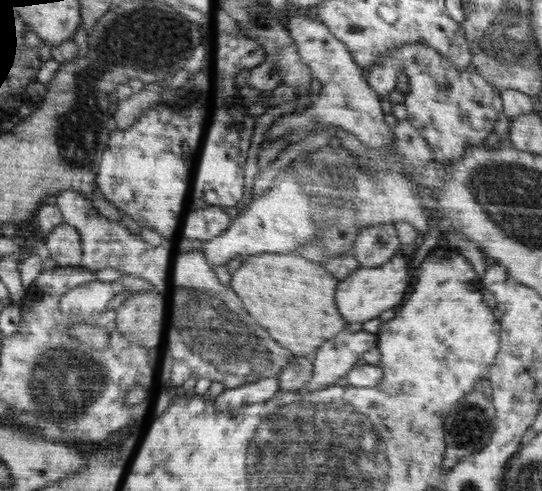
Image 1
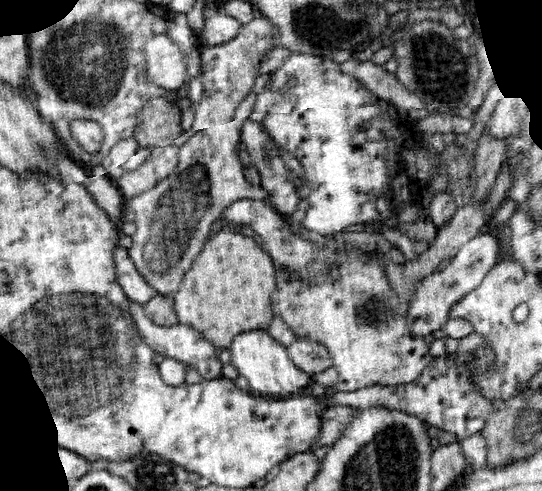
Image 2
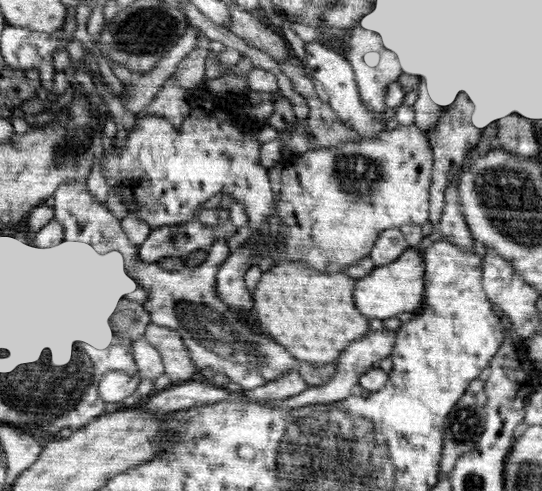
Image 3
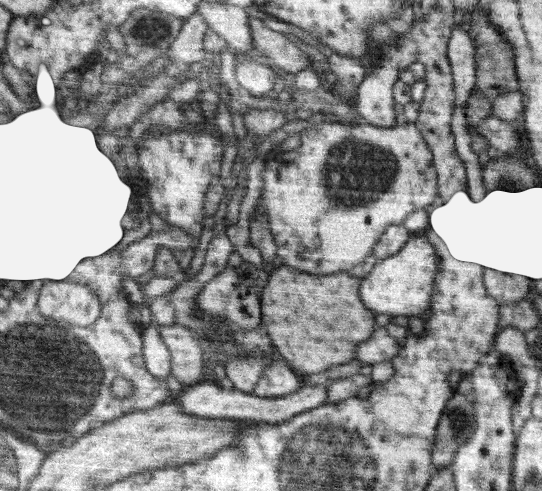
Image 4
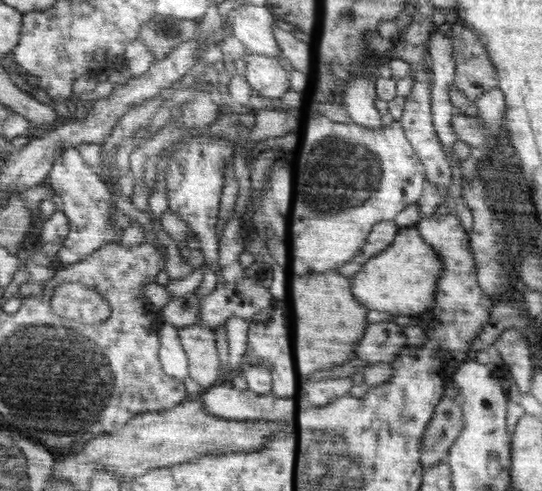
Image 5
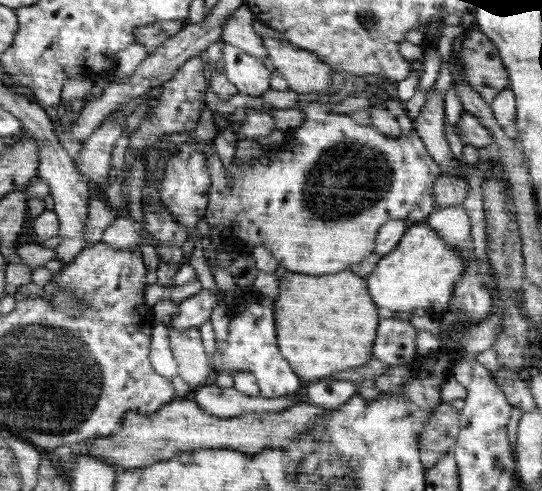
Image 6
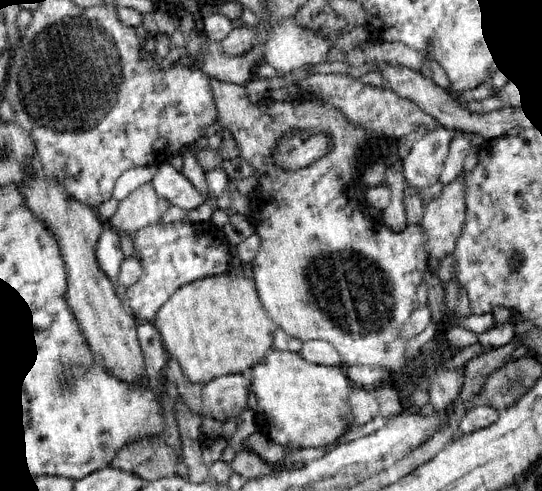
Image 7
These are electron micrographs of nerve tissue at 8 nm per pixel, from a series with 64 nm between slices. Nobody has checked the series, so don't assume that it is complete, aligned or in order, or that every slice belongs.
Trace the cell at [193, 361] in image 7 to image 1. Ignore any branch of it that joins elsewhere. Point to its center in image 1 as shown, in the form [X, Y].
[292, 298]

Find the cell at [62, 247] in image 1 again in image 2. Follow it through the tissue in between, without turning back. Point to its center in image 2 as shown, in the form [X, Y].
[219, 30]

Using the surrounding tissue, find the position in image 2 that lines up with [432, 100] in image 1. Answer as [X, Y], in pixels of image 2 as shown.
[456, 374]

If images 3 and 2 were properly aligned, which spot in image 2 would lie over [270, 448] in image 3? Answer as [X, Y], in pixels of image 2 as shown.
[73, 288]

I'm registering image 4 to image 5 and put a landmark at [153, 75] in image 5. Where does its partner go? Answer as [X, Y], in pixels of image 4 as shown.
[140, 74]

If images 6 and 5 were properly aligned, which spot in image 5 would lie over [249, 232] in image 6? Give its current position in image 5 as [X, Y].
[264, 233]

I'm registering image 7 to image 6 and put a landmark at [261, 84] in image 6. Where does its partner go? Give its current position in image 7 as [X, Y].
[420, 182]

